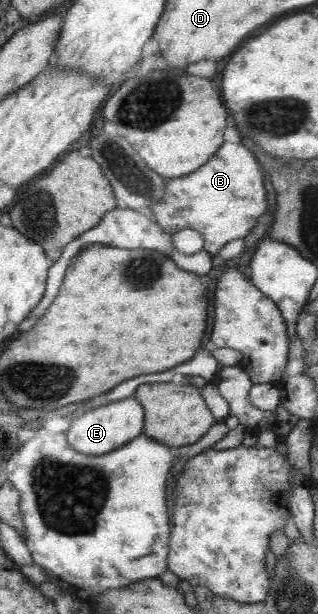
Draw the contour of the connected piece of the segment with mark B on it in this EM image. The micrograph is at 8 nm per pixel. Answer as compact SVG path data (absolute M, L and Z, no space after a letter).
M225 142L204 168L176 180L168 180L166 202L157 202L150 210L168 234L192 228L205 238L206 252L220 254L230 240L252 234L260 216L268 210L268 190L261 165L246 145Z

